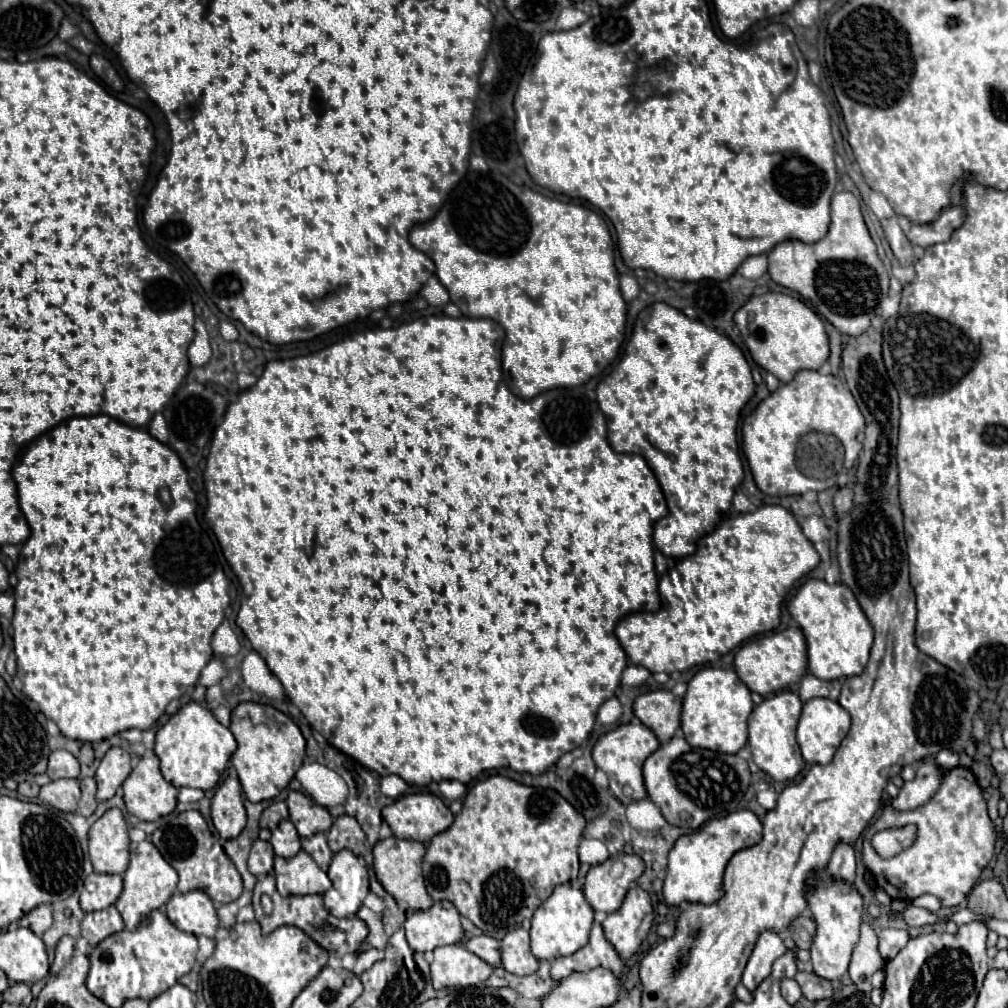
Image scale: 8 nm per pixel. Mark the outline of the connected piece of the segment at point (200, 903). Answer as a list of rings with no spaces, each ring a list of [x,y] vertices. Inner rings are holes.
[[[190,891],[190,893],[176,893],[166,903],[168,919],[186,933],[192,935],[206,935],[214,939],[218,929],[218,915],[214,909],[212,899],[204,895],[204,891]]]

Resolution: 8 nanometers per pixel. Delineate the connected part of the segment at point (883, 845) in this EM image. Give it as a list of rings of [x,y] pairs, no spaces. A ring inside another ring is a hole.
[[[902,827],[876,833],[872,845],[882,858],[887,859],[910,847],[914,841],[916,841],[916,827]]]

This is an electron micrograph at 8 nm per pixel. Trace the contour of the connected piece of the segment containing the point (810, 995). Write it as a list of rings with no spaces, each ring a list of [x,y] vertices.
[[[796,973],[794,979],[796,979],[796,983],[800,985],[804,997],[810,999],[810,1001],[830,999],[830,997],[834,995],[834,991],[836,991],[836,987],[834,987],[830,981],[818,977],[818,975],[814,975],[814,973]]]

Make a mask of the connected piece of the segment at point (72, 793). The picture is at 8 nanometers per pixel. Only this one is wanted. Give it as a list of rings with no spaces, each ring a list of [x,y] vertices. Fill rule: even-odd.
[[[56,779],[50,781],[48,785],[40,787],[40,801],[46,805],[58,809],[58,811],[76,811],[78,809],[78,799],[80,799],[80,787],[76,779]]]

